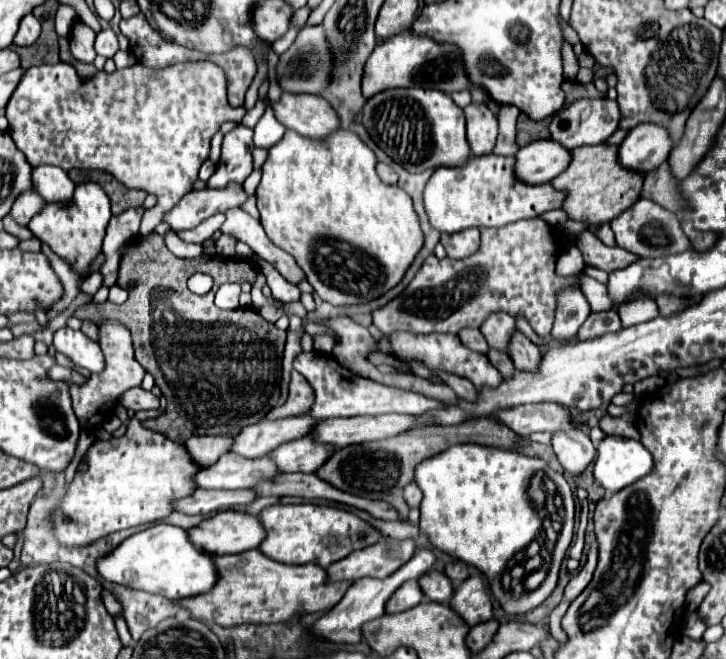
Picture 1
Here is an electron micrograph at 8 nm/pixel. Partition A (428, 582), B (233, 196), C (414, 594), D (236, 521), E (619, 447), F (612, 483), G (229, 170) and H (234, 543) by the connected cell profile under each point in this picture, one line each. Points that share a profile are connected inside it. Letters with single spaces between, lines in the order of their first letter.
A
B
C
D H
E F
G

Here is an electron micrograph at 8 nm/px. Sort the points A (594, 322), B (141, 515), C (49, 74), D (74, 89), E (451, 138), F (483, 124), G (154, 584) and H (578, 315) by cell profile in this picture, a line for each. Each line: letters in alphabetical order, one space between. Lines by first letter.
A
B
C D
E
F
G
H

